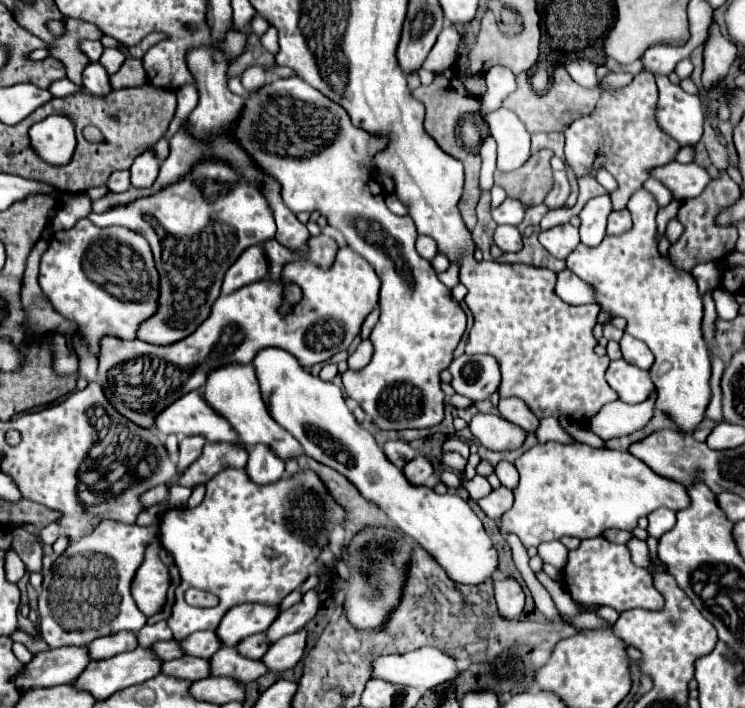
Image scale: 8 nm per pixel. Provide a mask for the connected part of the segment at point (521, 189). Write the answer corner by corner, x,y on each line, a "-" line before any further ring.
528,160
520,169
517,169
517,173
501,173
501,171
495,171
495,185
503,187
505,193
507,193
507,197
513,197
513,199
521,201
523,207
527,209
527,207
533,207
533,205
543,203
545,193
548,193
551,187
553,187
552,168
551,173
541,173
539,171
539,163

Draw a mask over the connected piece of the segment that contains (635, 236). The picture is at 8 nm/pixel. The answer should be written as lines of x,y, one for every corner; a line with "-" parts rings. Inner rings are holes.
639,189
631,195
627,209
631,211
631,217
633,217
633,229
617,237
605,237
603,243
597,247
577,245
577,249
567,257
567,269
571,269
577,277
587,281
589,285
593,285
597,291
601,309
617,317
625,317
627,319
625,331
641,339
651,349
651,353
655,355
655,363
649,369
649,373
651,373
651,381
655,383
659,391
655,407
667,413
669,419
683,433
693,433
697,425
705,419
705,409
711,401
711,385
709,385
711,361
709,361
707,343
701,337
701,319
703,319
701,295
697,291
697,283
691,277
691,273
683,273
675,269
669,257
661,257
657,251
655,218
659,205
655,197
647,189

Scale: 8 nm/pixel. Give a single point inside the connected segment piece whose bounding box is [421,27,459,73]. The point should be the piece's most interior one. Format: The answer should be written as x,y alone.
444,52

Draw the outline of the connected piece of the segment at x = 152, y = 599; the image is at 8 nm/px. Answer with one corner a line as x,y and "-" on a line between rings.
153,541
147,551
141,567
135,573
131,593
137,603
137,607
145,613
145,617
151,617
159,613
165,605
167,589
169,589
169,567
159,559
161,543

